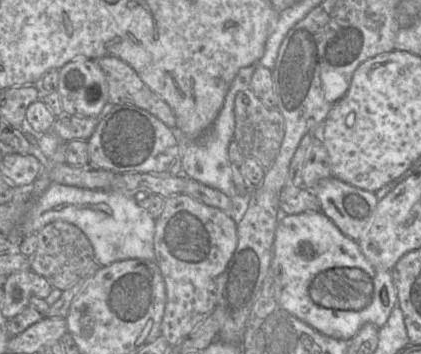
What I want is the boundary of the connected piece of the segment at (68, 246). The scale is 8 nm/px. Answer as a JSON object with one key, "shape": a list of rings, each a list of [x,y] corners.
{"shape":[[[54,221],[35,234],[38,243],[33,255],[28,256],[31,261],[30,270],[46,278],[53,288],[62,291],[68,289],[90,271],[97,271],[101,267],[91,242],[76,225],[66,221]]]}

